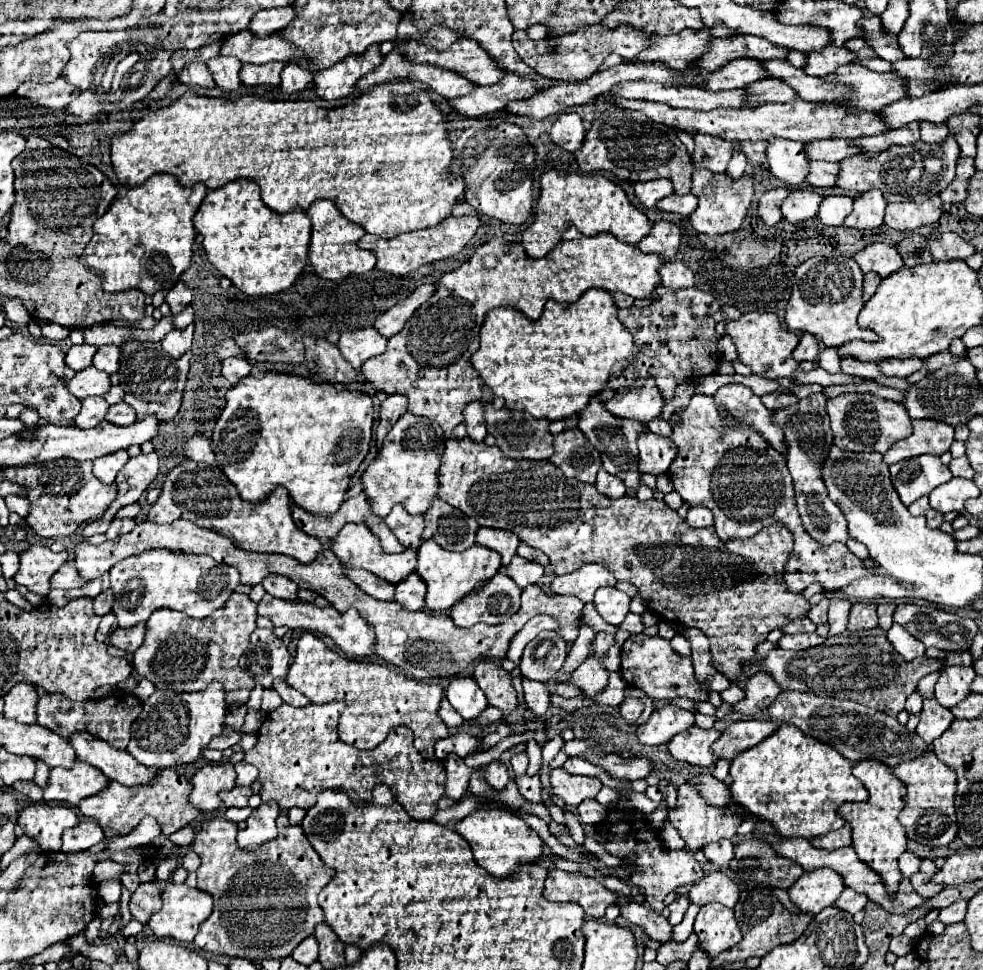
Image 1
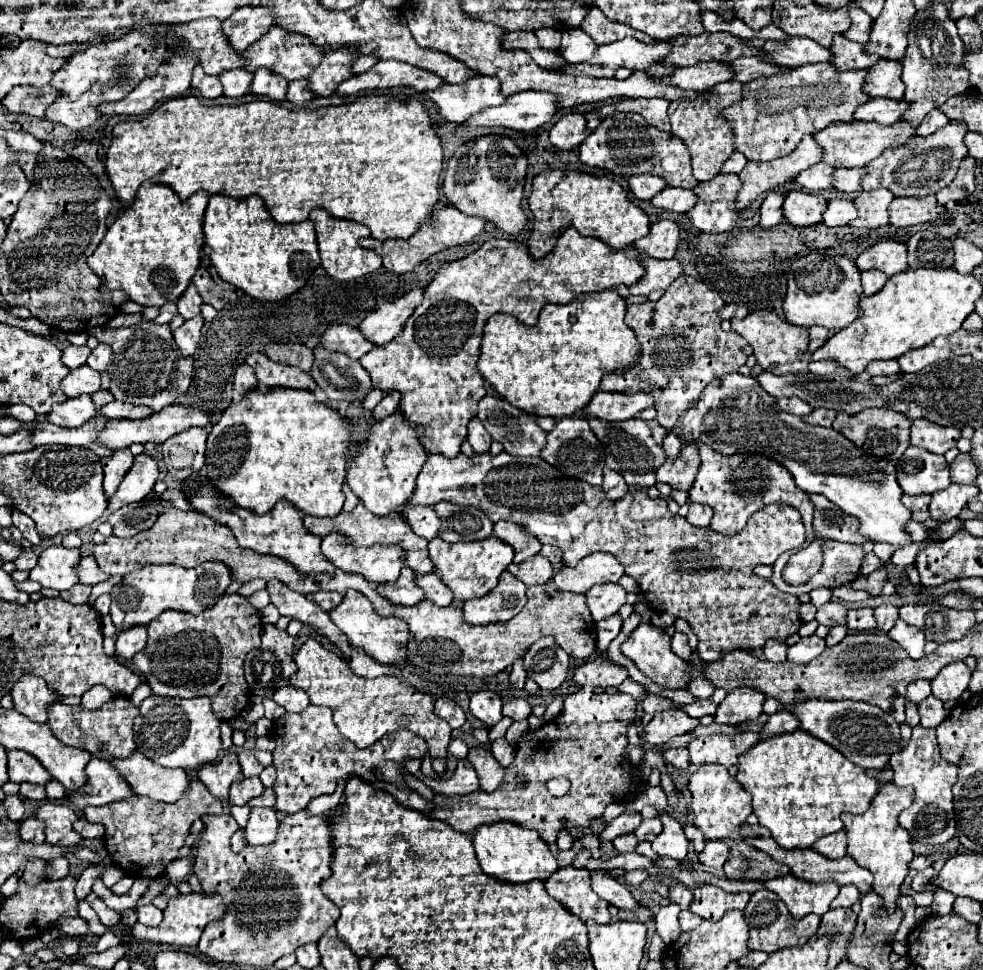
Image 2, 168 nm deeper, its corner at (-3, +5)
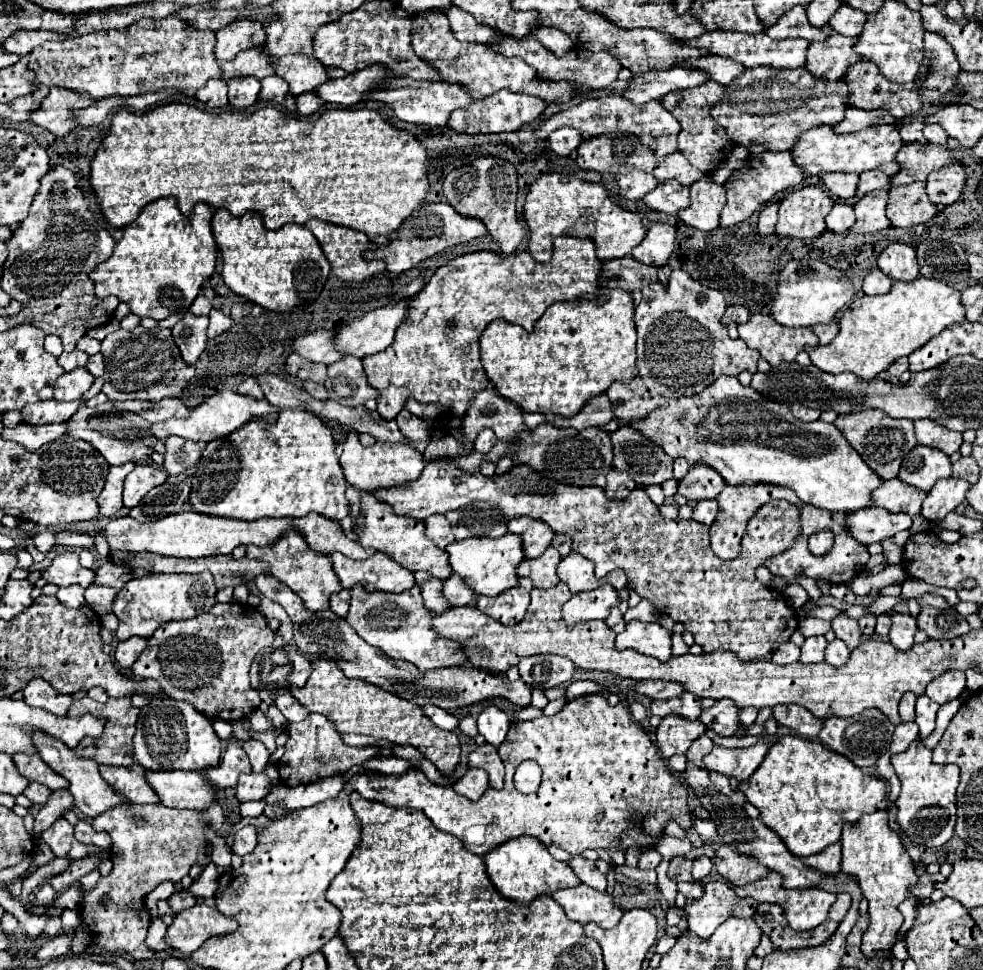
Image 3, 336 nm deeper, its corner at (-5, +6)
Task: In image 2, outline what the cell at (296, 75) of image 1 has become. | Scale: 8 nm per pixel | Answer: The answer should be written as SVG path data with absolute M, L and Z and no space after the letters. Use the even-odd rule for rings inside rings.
M300 78L294 82L288 82L288 94L286 98L296 104L296 106L304 106L308 100L314 98L314 92L310 92L308 88L308 78Z

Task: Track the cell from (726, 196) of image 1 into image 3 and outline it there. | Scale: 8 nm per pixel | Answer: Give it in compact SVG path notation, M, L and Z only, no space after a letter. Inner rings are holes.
M708 177L690 185L690 207L678 213L680 221L698 231L712 231L720 225L726 193L722 185L712 183Z

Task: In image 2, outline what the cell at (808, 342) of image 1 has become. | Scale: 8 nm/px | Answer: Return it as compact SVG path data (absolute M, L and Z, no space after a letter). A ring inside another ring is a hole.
M812 326L808 332L810 332L810 352L818 350L828 340L828 330L822 326Z

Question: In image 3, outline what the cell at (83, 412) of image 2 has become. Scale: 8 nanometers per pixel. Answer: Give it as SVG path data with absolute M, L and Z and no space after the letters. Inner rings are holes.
M40 401L36 405L26 405L20 411L20 423L28 425L50 425L50 423L66 423L84 403L82 401Z

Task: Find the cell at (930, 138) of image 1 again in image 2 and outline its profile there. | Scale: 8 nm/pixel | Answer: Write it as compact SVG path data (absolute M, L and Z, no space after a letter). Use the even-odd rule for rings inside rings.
M932 110L922 122L920 122L920 126L918 126L918 130L916 130L916 134L918 136L928 136L928 134L934 134L938 128L942 128L942 126L946 126L950 120L946 118L946 114L942 114L940 110Z

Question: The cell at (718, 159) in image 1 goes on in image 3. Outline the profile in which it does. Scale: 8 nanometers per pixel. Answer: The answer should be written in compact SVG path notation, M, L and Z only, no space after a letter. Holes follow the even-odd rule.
M706 81L706 85L698 85L692 89L676 89L668 95L664 95L660 99L660 103L678 119L678 123L682 125L680 131L680 153L698 169L712 173L724 159L726 155L732 151L732 141L728 139L728 135L724 133L724 129L720 129L720 125L716 125L716 121L710 117L710 107L716 105L716 101L724 99L724 87L718 85L716 81Z

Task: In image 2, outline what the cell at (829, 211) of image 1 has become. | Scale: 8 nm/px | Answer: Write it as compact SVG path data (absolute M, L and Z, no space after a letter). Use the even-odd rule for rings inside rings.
M832 198L828 202L828 208L824 212L822 222L826 226L846 226L850 220L856 218L856 206L852 200L844 198Z

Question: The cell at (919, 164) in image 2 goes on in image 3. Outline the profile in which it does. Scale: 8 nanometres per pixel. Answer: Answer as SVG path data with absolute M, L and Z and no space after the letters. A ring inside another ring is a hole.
M904 145L896 161L902 165L902 171L892 179L892 185L906 185L914 181L926 181L926 177L944 167L952 159L952 153L946 145Z

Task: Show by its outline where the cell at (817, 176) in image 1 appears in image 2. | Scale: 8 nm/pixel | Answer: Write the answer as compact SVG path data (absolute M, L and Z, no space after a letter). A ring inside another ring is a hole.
M850 168L850 170L834 170L834 188L842 192L856 192L860 190L860 180L866 174L864 168Z

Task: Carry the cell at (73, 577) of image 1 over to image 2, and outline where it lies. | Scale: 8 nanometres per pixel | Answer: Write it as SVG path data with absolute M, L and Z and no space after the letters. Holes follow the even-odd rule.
M92 556L80 558L80 564L74 568L74 572L78 572L80 582L90 584L90 586L94 586L94 584L98 584L98 582L102 582L102 580L108 578L108 576L98 568L98 564L96 564L96 560L94 560Z

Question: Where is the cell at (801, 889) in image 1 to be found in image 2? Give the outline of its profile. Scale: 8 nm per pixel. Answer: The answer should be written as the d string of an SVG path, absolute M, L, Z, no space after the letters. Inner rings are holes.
M792 874L768 880L766 888L776 892L778 898L786 902L794 918L802 918L806 914L826 914L830 902L836 898L840 890L836 882L820 882L818 886L814 886L814 882L802 882Z

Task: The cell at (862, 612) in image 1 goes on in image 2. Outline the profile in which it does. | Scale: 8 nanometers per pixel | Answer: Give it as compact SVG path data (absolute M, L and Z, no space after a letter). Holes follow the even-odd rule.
M872 608L848 610L846 624L848 624L848 628L852 628L852 630L872 630L872 628L876 628L874 610L872 610Z

